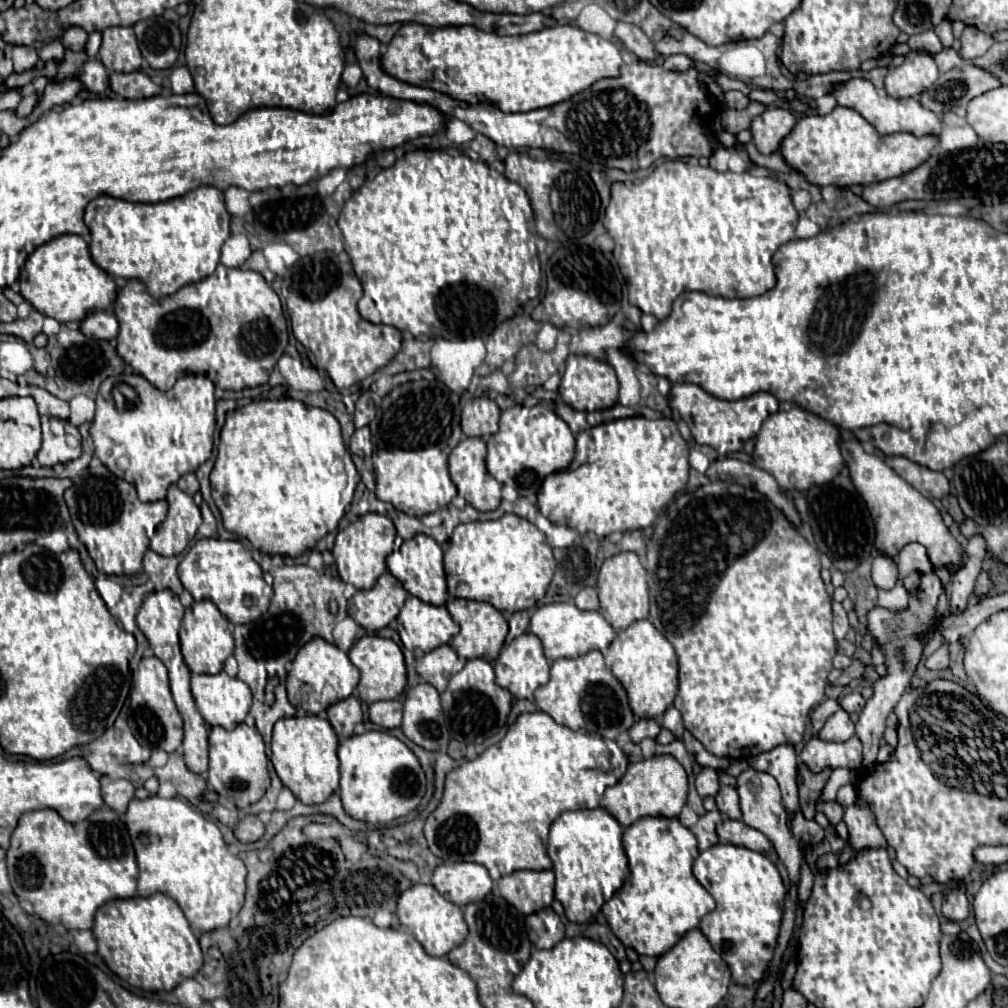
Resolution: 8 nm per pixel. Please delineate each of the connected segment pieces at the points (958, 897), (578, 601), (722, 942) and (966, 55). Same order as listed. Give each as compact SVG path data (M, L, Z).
M949 891L943 899L943 915L951 921L963 921L969 915L969 901L963 891Z
M585 587L579 591L579 595L575 597L575 605L579 609L599 609L599 599L597 599L597 589L593 587Z
M719 843L699 853L693 863L693 873L717 903L717 907L701 919L701 933L725 959L737 985L749 987L757 983L773 957L783 919L787 889L777 867L763 853L751 851L747 847Z
M967 25L959 37L961 41L961 51L959 55L963 59L975 59L975 57L981 57L991 45L993 45L993 37L985 35L983 31L979 31L977 27L973 25Z

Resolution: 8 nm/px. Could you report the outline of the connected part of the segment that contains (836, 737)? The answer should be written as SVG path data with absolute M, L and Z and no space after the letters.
M839 709L835 715L827 719L825 727L817 735L825 741L847 741L855 735L855 723L851 721L845 709Z

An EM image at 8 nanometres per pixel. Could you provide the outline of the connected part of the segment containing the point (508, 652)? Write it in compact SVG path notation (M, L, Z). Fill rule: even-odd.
M523 633L517 639L513 639L501 653L495 663L495 683L499 687L505 687L511 691L513 697L517 699L533 699L533 693L539 685L545 685L549 681L549 661L543 655L543 645L537 635L533 633Z

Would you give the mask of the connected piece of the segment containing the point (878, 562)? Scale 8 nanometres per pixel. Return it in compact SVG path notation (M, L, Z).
M877 555L873 559L873 569L871 569L871 577L877 589L893 589L895 581L897 581L897 563L893 559L887 559L883 555Z

